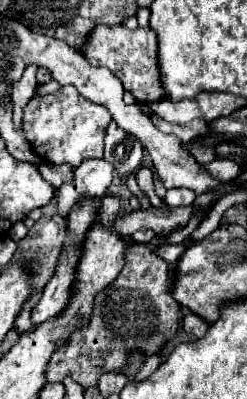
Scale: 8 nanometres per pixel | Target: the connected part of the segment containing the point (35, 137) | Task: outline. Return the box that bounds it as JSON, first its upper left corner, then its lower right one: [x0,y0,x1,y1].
[23,87,111,167]

